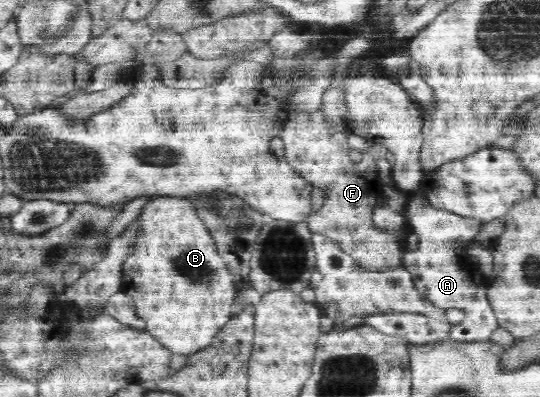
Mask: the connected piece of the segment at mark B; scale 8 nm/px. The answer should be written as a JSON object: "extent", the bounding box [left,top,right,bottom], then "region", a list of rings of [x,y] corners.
{"extent":[122,197,237,354],"region":[[[152,197],[145,202],[136,222],[137,234],[130,240],[129,254],[122,264],[122,290],[134,298],[138,316],[146,322],[146,330],[174,354],[195,353],[211,346],[212,340],[231,319],[230,306],[237,294],[234,280],[216,253],[212,237],[196,217],[191,202],[182,198]]]}

